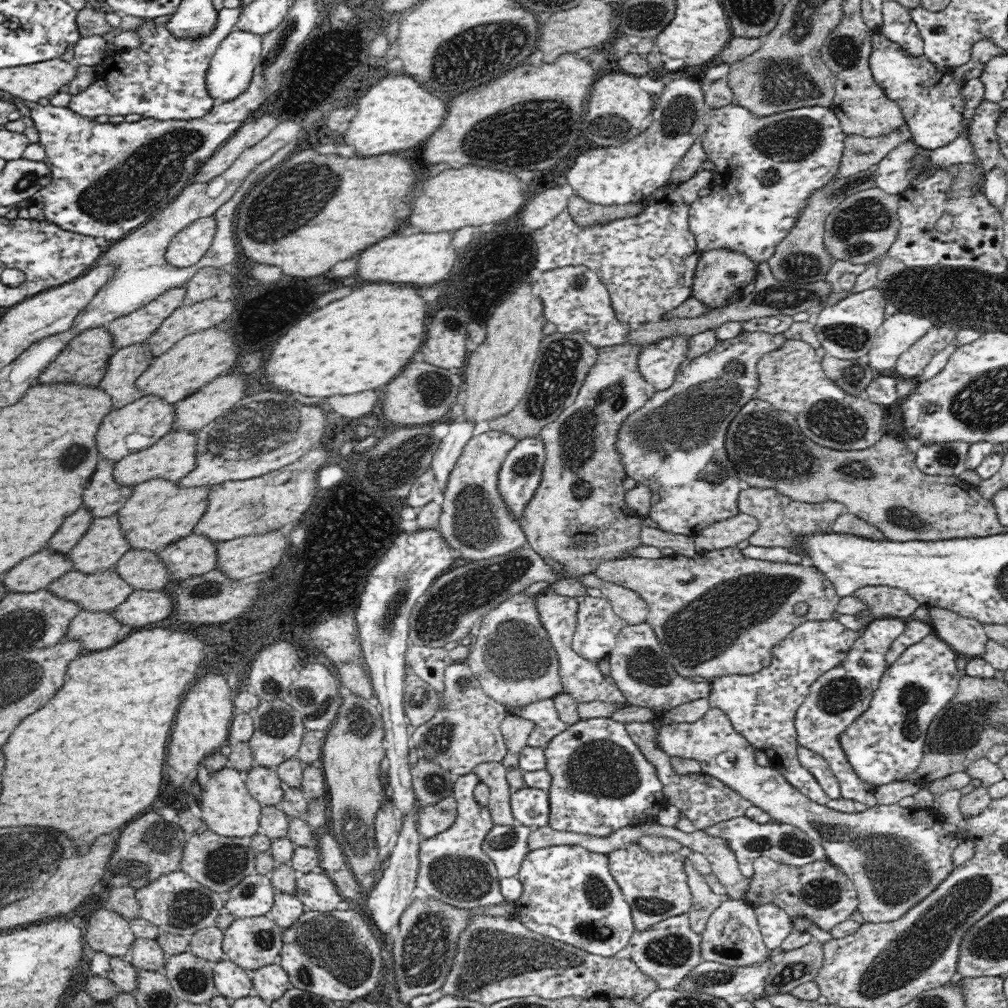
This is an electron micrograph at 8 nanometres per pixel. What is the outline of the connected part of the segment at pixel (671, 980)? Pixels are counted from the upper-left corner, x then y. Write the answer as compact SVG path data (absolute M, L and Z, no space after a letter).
M684 913L657 922L646 930L636 930L629 944L615 958L632 959L658 983L658 989L676 989L690 970L703 961L701 943L700 933L690 929L690 917Z

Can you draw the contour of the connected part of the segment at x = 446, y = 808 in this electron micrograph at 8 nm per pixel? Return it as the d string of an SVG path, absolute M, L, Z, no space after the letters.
M447 795L432 806L417 810L417 830L427 840L444 833L457 818L457 804L453 795Z

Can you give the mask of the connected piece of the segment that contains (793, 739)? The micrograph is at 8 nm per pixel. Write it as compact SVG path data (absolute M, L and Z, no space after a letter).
M833 618L804 622L772 647L770 666L759 673L732 674L710 682L712 692L707 698L710 708L723 710L734 729L740 731L756 750L766 753L769 766L779 770L788 783L821 805L826 805L829 798L816 777L799 760L795 716L816 679L838 666L860 636L862 631L850 630Z

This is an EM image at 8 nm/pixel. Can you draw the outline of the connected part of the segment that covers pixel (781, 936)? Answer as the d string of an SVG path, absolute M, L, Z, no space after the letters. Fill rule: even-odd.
M762 903L753 909L762 931L765 946L770 952L780 948L793 929L793 919L782 907L776 906L774 903Z

